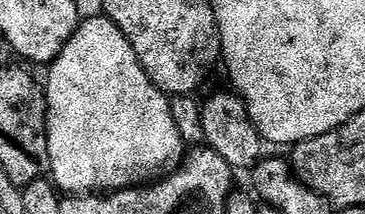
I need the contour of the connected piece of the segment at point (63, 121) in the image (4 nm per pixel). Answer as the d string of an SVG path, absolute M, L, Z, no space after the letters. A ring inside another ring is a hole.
M107 16L101 18L86 17L77 31L67 40L63 52L48 67L49 82L44 83L47 108L55 112L55 140L49 144L49 170L52 181L58 191L69 196L88 196L98 192L112 192L115 190L127 190L135 186L152 184L160 179L168 178L173 171L181 167L181 163L187 154L186 142L181 139L179 128L175 124L175 116L169 107L170 99L166 96L150 78L149 73L141 67L137 53L133 51L133 45L127 40L127 36Z

